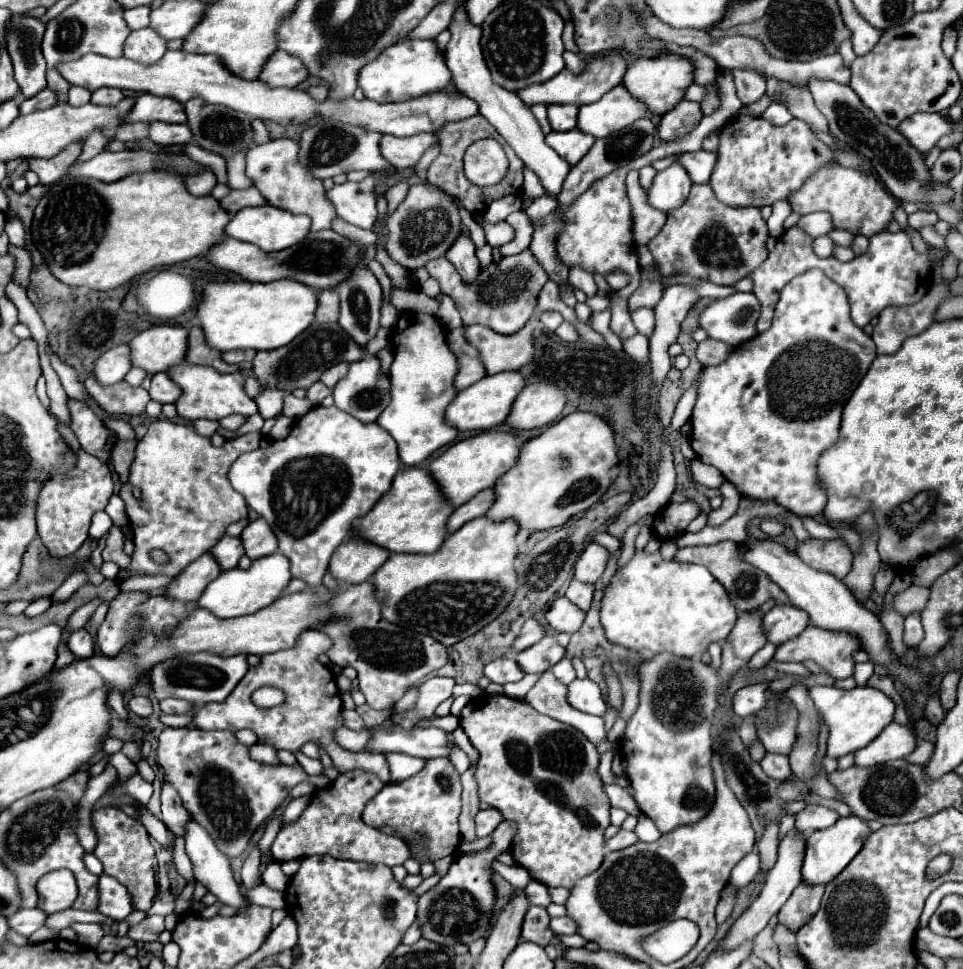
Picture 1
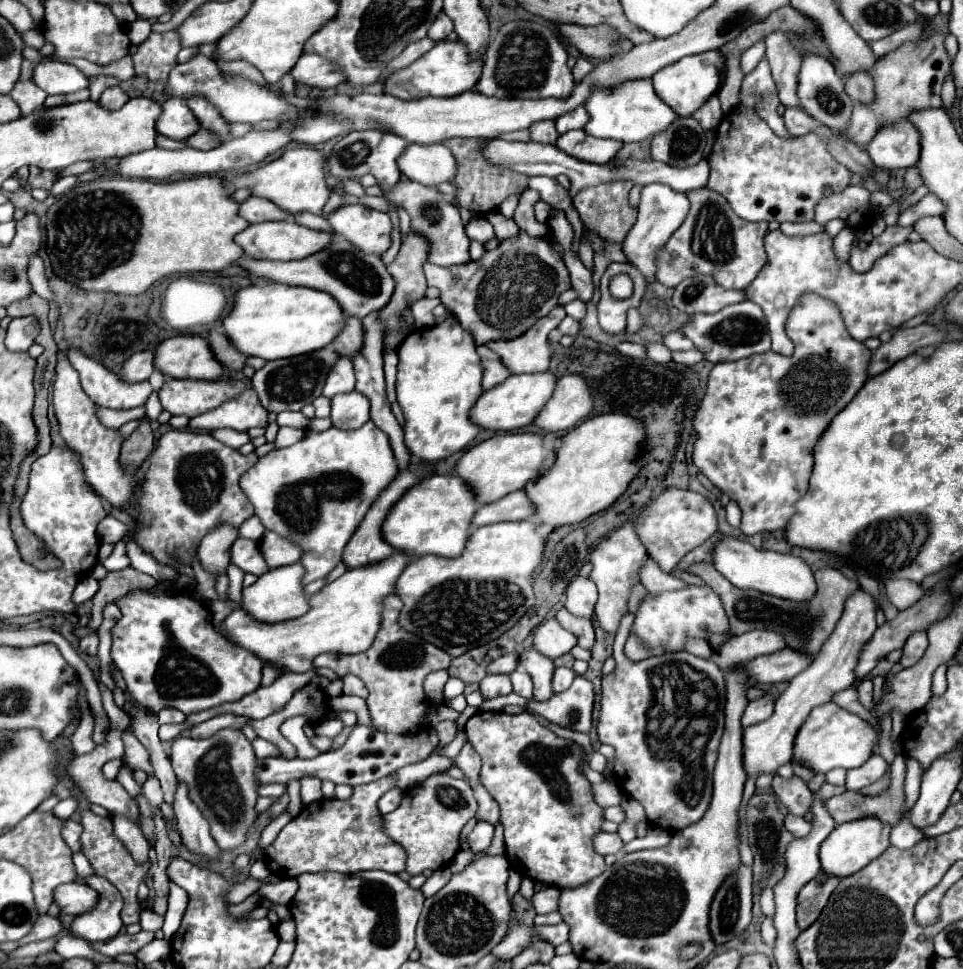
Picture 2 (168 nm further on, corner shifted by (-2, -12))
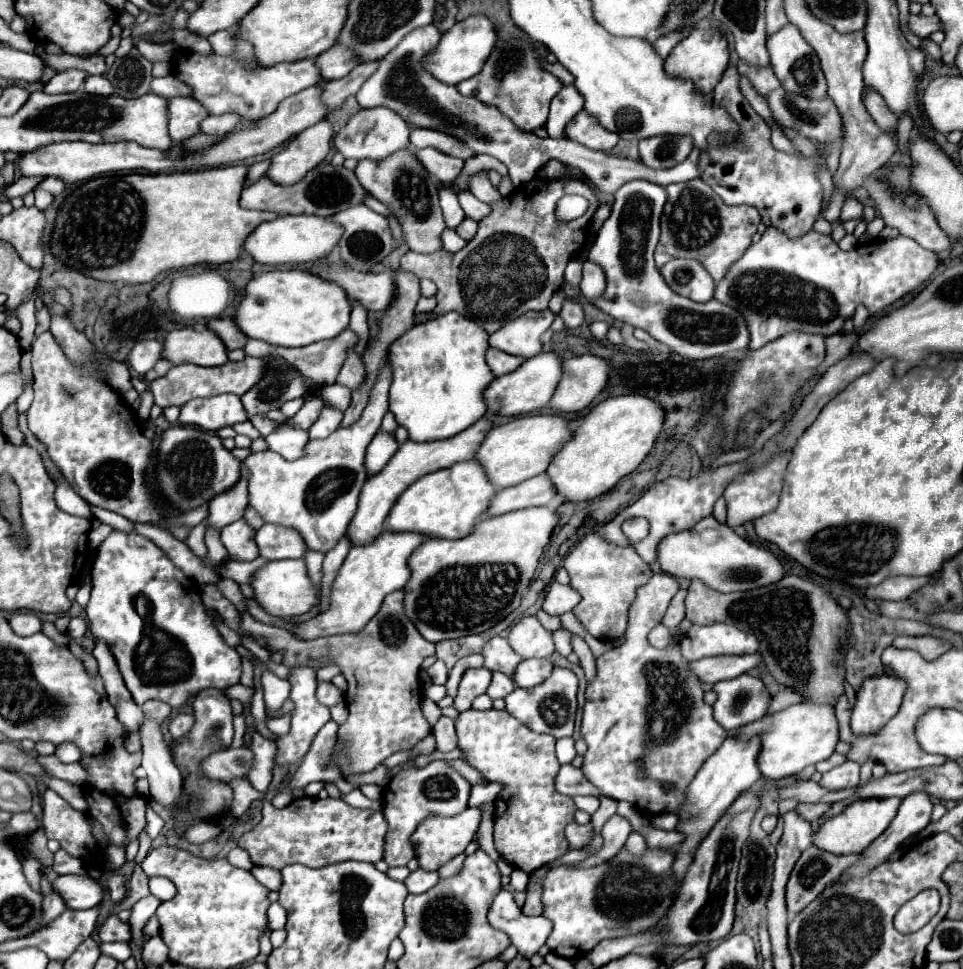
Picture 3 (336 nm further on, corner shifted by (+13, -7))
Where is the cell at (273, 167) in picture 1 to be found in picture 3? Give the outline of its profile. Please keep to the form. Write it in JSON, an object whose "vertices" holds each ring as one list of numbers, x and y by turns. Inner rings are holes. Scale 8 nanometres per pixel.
{"vertices":[[326,119,304,129,292,137,278,155,272,157,272,165,266,175,278,185,294,185,326,159,330,151,330,137,334,137,334,131]]}

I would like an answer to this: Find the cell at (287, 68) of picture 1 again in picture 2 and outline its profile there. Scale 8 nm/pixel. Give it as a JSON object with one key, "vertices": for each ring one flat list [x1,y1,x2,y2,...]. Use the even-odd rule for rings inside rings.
{"vertices":[[303,54,297,64,289,72,295,80,295,84,305,84,311,88,335,88,337,84,343,82,343,74,331,66,325,58,319,58,317,54]]}

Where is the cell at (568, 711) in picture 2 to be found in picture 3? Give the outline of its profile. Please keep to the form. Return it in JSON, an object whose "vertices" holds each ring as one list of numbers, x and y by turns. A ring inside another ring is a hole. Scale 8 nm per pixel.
{"vertices":[[554,667,552,675,532,687,532,689,520,689,516,687,504,701,506,701,506,711,516,717,518,721,522,721,524,725,528,725,530,729,534,729,536,733,548,733,556,739,560,737,570,737,574,731,574,721,576,721,576,693,578,693,578,679,570,669,564,667]]}

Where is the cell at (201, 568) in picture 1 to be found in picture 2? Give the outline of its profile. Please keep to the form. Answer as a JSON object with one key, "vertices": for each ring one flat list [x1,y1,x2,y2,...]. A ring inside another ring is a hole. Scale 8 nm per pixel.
{"vertices":[[219,526,219,530,213,530,203,538,203,544,199,544,199,562,205,572,209,572,213,578,219,578,227,572,229,566,229,548,231,542,237,540,237,530,231,530,231,526]]}

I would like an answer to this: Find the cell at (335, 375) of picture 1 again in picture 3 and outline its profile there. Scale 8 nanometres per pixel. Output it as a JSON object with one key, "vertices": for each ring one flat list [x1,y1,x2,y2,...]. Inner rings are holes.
{"vertices":[[346,329,346,331,342,331,342,333,340,333,338,337,334,337,334,339,316,341,316,343,310,343,310,345,306,345,306,347,298,347,298,349,274,347,274,345,270,345,270,343,266,345,266,341,250,339,250,343,248,343,248,347,244,347,244,351,246,351,246,355,250,355,250,357,262,357,262,355,264,355,264,357,268,357,268,355,280,357,280,355,284,355,284,359,290,361,298,371,302,371,316,387,326,387,326,385,332,385,332,383,336,381,336,373,340,371,340,367,342,367,346,355,348,355,348,351,350,351,352,347,356,347,358,341,360,341,358,335,356,335,352,329]]}

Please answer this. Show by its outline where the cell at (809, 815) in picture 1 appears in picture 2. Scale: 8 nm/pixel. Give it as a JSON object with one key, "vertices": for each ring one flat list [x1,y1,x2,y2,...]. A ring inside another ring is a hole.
{"vertices":[[785,816,785,826,793,836,805,836,811,830,811,824,807,820,803,820,801,816]]}

